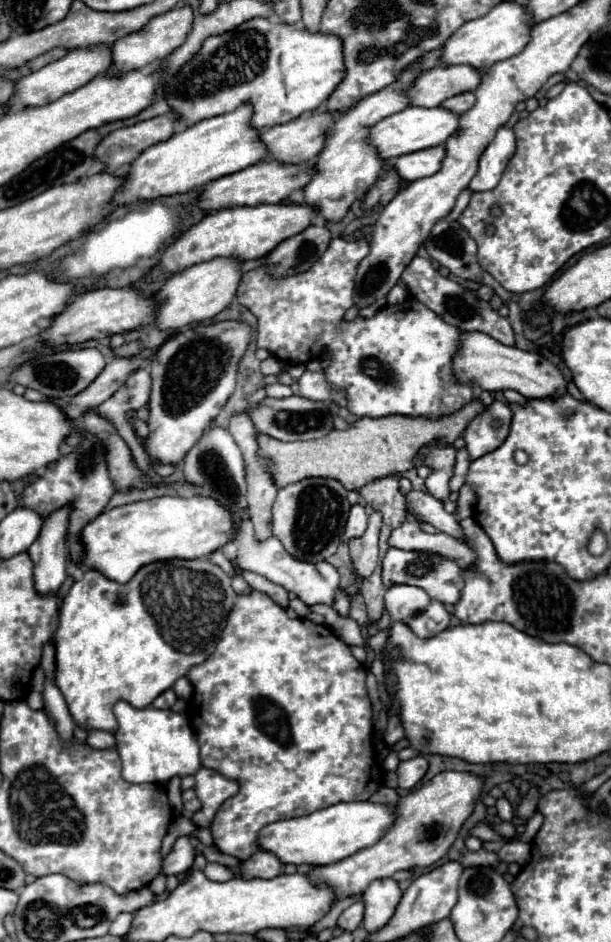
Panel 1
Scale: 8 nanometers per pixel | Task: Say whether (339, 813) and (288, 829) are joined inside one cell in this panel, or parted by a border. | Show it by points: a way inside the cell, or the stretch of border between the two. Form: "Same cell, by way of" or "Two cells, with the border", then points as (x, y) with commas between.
Same cell, by way of (340, 823)

